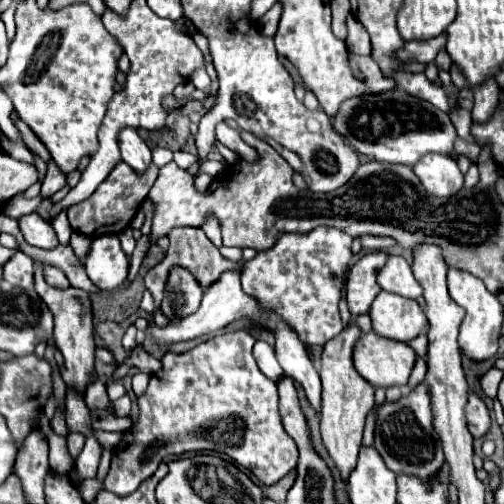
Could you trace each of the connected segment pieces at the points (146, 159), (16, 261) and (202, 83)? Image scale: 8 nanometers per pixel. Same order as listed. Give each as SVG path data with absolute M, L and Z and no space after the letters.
M124 129L120 133L120 153L122 153L122 161L130 165L136 173L144 173L152 163L150 147L132 129Z
M18 251L12 259L6 261L6 265L4 265L4 279L12 287L32 289L34 287L34 261L28 255Z
M198 69L198 71L194 71L192 75L190 75L190 83L194 83L196 85L196 89L208 89L210 87L210 77L208 77L208 73L206 73L206 69Z

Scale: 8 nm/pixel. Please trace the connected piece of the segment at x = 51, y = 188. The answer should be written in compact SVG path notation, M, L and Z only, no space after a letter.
M50 159L46 179L42 181L42 195L50 197L50 195L54 195L56 191L60 191L64 185L66 185L66 175L64 175L60 169L56 169L56 163L52 163L52 159Z

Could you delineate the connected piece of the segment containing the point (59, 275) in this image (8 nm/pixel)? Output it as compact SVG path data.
M44 265L44 273L46 273L46 281L48 281L50 285L54 285L54 287L64 289L64 287L68 287L68 285L70 285L70 283L68 283L68 279L66 279L66 275L64 275L60 269L56 269L56 267Z

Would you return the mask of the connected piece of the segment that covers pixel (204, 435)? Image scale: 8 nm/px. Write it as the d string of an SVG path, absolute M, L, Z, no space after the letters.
M230 331L216 335L184 353L168 351L160 363L162 369L150 377L146 393L138 399L140 419L132 431L116 445L110 473L104 479L104 489L116 495L130 495L148 479L166 455L182 455L188 451L218 451L232 457L238 465L250 469L264 485L272 485L296 467L298 449L280 423L276 383L268 379L252 357L256 339L248 331Z

